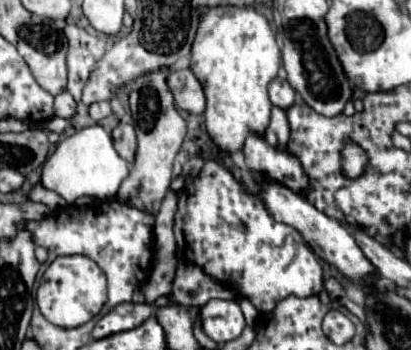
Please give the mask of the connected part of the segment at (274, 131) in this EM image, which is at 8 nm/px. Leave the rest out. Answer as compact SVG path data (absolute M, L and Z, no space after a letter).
M274 106L274 108L272 108L270 126L268 126L264 138L266 138L266 142L268 142L270 146L274 146L274 148L284 148L286 142L288 142L288 134L290 134L290 130L288 130L286 112L284 112L282 108Z

